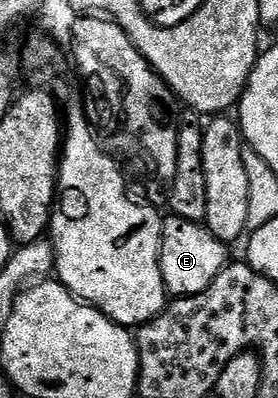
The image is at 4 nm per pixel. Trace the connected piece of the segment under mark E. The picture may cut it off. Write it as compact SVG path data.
M172 216L166 217L161 224L161 271L163 272L166 291L179 298L186 298L189 294L203 292L230 261L231 255L225 250L228 250L226 243L217 239L202 223Z

